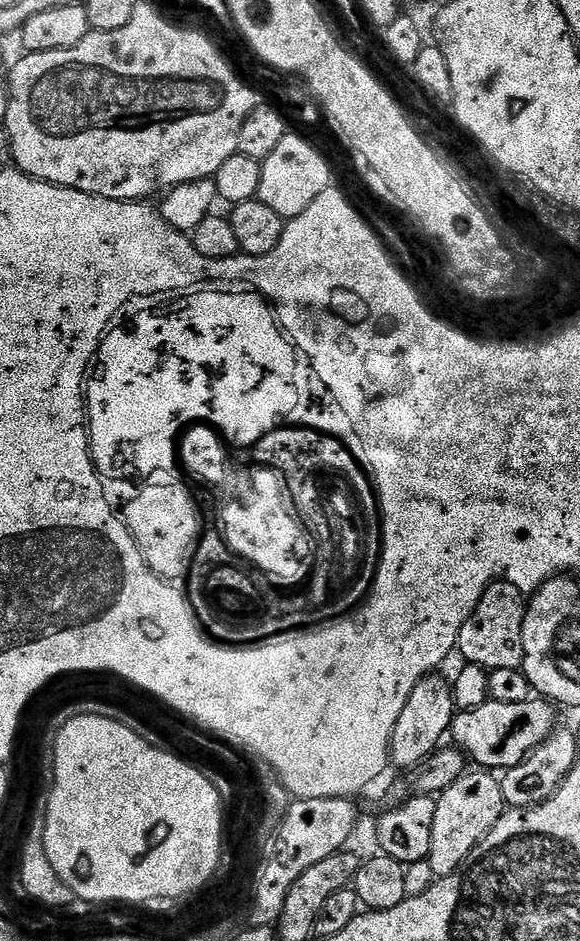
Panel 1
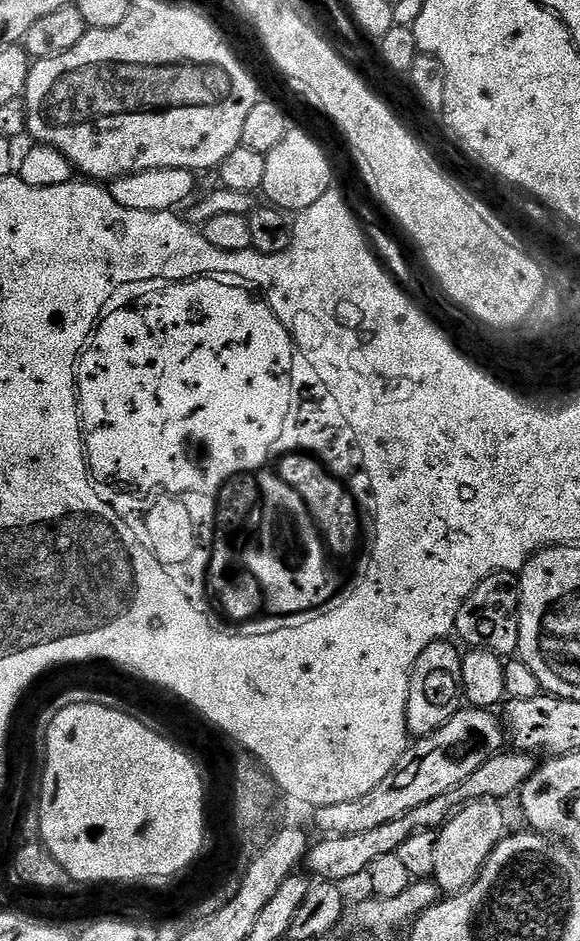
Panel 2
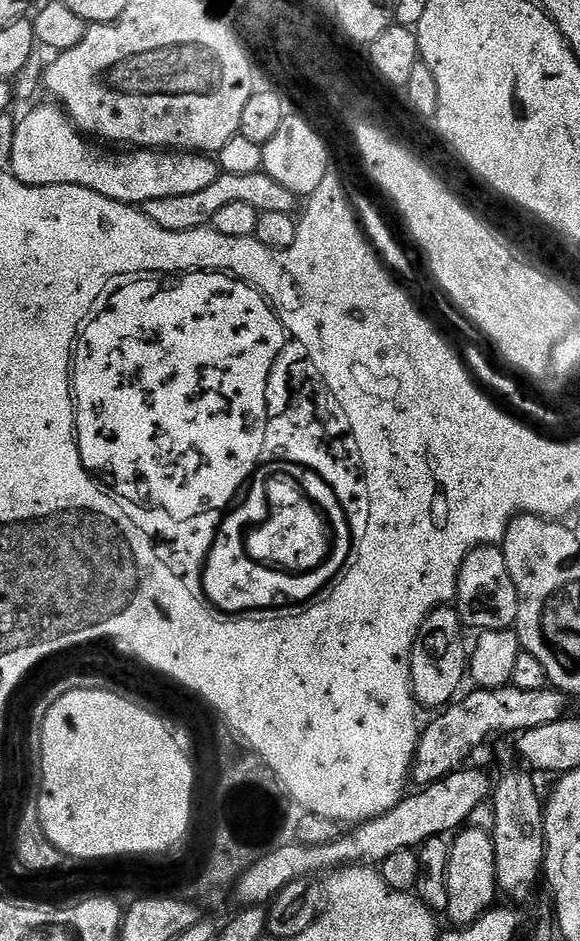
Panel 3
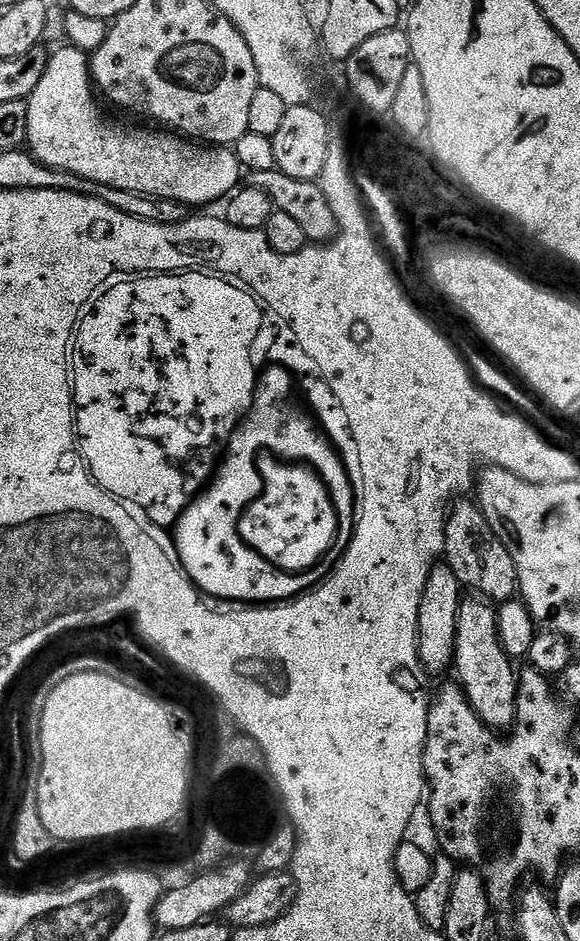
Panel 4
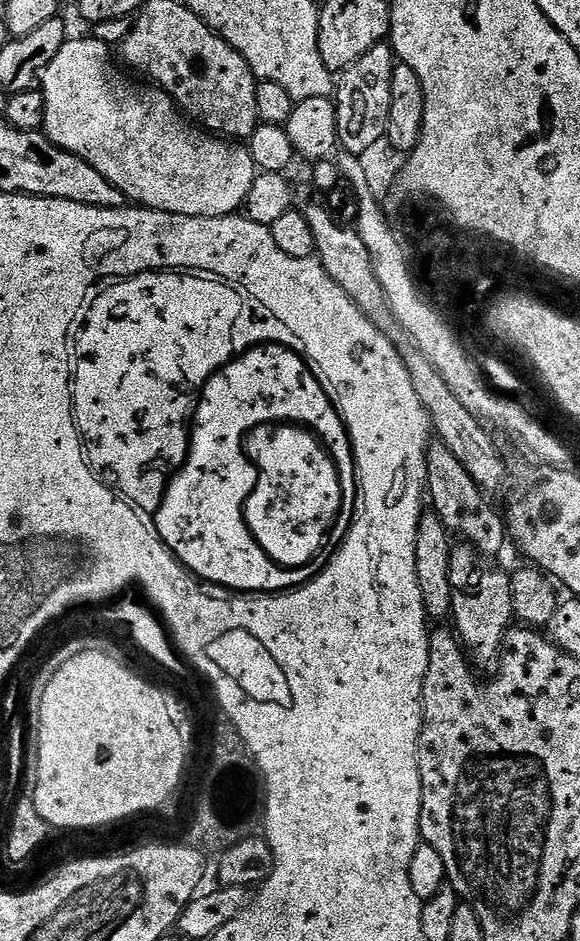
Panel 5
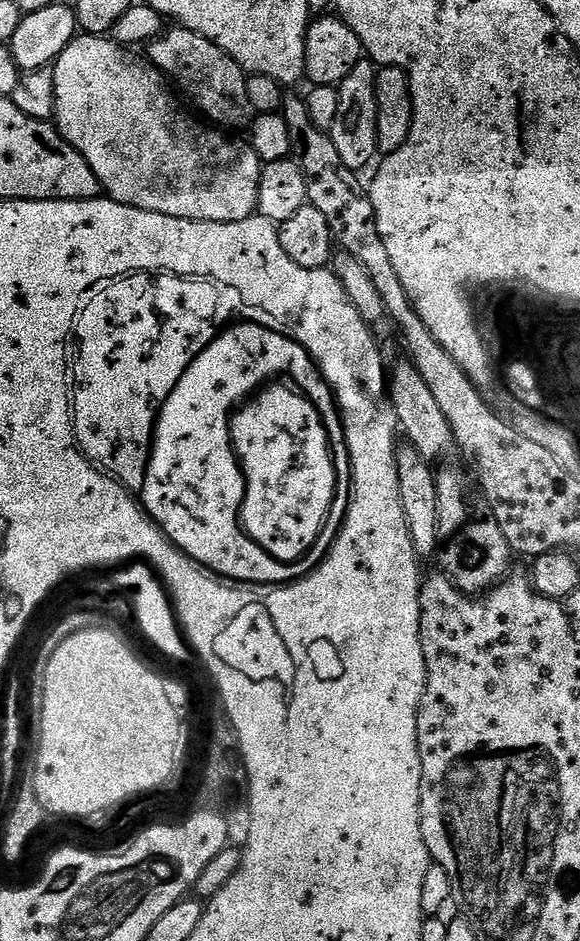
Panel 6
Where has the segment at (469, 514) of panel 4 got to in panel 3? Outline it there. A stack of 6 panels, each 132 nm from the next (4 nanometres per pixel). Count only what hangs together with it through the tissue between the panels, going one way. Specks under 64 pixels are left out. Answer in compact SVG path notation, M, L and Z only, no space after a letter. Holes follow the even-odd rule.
M481 546L466 554L462 570L458 574L454 607L465 629L476 628L477 633L506 630L515 625L520 599L514 578L510 578L510 566L506 566L503 547Z

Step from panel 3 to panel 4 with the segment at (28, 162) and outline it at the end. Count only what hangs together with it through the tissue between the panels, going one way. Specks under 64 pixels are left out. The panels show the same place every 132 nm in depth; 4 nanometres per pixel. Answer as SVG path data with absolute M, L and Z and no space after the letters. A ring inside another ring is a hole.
M60 46L55 49L48 57L48 65L42 74L42 78L38 82L38 86L34 86L31 96L28 97L28 142L27 147L30 149L31 155L35 156L39 164L44 164L48 168L56 168L60 172L68 172L71 176L81 176L84 180L89 180L95 184L102 186L110 186L118 190L126 190L133 192L139 196L155 196L158 200L177 200L181 206L188 204L212 204L215 200L223 201L232 195L237 188L241 187L242 169L235 151L228 146L205 146L200 142L193 142L191 139L185 138L180 134L173 134L168 130L156 130L160 132L151 132L148 128L127 128L124 124L115 124L112 120L104 117L102 109L96 105L97 97L94 95L94 85L92 83L92 75L90 73L90 60L85 53L80 52L77 48L71 46Z

